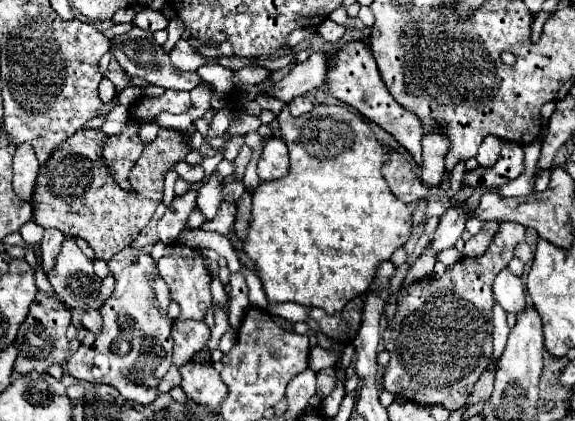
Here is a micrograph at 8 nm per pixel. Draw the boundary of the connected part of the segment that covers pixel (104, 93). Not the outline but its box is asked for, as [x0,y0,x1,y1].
[99,77,115,103]

